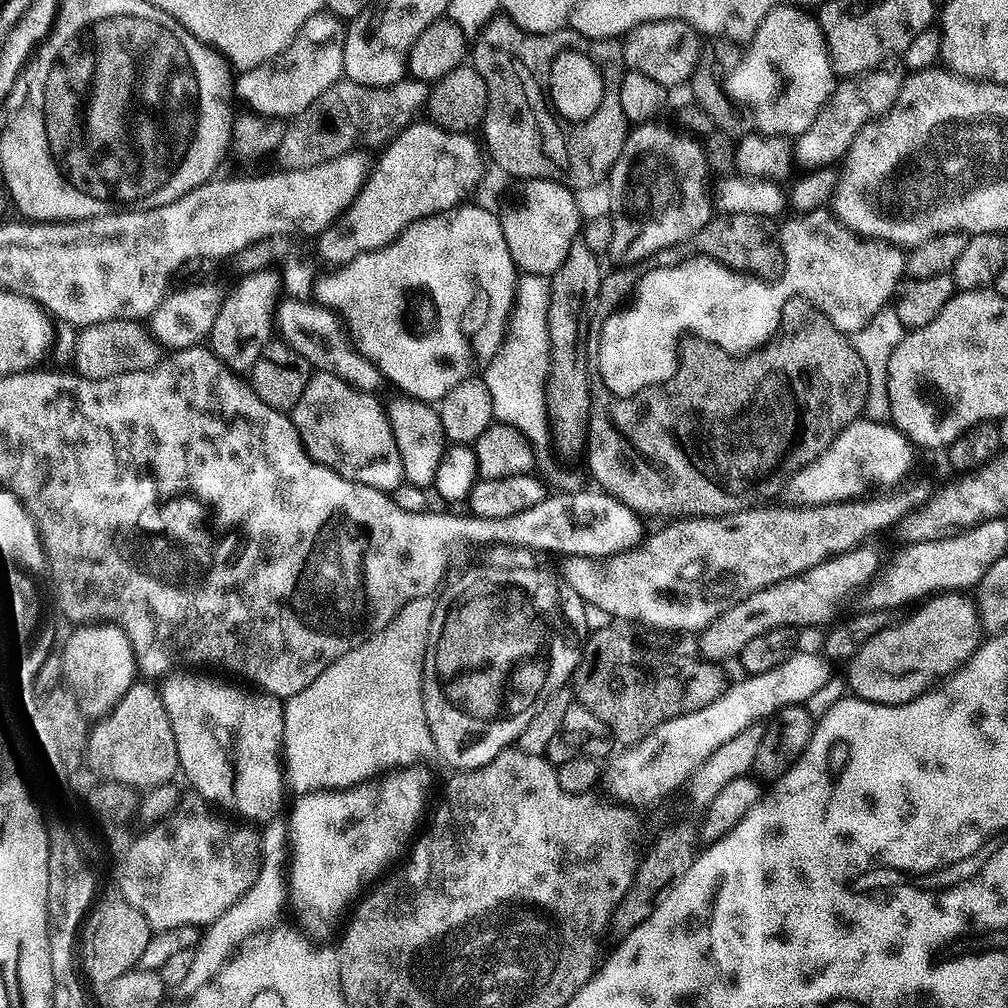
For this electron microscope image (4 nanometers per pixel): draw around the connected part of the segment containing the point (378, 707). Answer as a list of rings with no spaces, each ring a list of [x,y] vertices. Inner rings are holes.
[[[432,596],[414,598],[382,630],[342,654],[338,662],[326,666],[306,690],[287,697],[284,706],[284,747],[282,764],[289,781],[312,784],[316,790],[335,790],[362,784],[385,772],[413,765],[422,756],[432,756],[432,734],[424,709],[424,659],[428,649],[430,622],[436,600]]]

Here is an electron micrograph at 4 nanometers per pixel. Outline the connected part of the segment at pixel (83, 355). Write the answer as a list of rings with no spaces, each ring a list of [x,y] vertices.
[[[111,320],[79,329],[76,340],[75,371],[86,378],[114,378],[118,374],[134,374],[134,370],[150,370],[162,359],[161,345],[141,321]]]

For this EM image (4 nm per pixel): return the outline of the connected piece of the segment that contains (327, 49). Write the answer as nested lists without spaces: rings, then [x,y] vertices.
[[[327,10],[311,15],[299,28],[286,50],[256,67],[243,69],[234,80],[235,95],[248,104],[251,111],[264,116],[294,118],[315,105],[319,94],[328,90],[334,82],[343,77],[345,58],[345,34],[347,27],[343,19]]]

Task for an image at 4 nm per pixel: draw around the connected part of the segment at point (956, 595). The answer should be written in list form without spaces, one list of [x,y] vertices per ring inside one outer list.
[[[956,590],[933,595],[904,621],[874,634],[847,661],[851,695],[875,704],[905,704],[924,695],[937,676],[948,676],[964,665],[982,643],[976,605]]]

